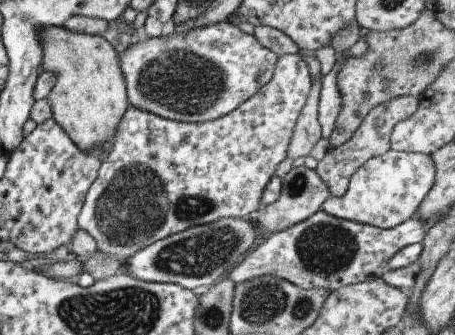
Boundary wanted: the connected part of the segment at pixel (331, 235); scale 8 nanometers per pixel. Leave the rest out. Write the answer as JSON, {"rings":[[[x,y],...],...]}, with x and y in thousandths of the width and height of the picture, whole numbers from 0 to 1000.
{"rings":[[[699,627],[681,651],[574,713],[495,824],[523,848],[567,824],[607,824],[673,866],[712,860],[730,872],[760,851],[837,830],[862,764],[890,734],[927,725],[941,690],[923,639],[848,684],[734,651]]]}

